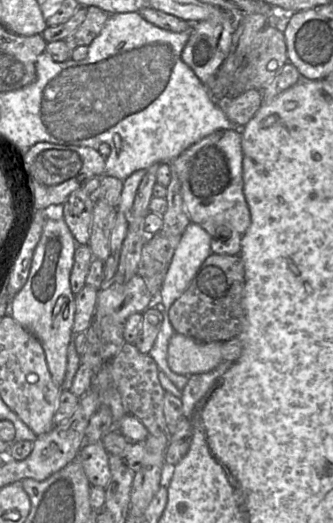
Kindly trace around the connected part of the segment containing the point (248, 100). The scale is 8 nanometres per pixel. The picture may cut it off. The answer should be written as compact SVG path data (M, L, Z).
M249 90L232 97L226 97L217 104L227 118L237 126L244 126L262 106L262 91Z

